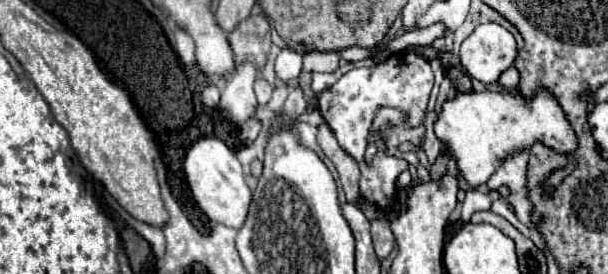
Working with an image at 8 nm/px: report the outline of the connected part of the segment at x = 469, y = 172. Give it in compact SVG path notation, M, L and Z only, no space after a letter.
M540 88L532 98L526 98L518 92L456 92L454 98L448 98L438 118L434 120L434 134L444 144L450 158L456 160L460 176L468 186L476 188L488 182L488 178L514 154L534 146L536 142L566 154L570 162L576 158L578 140L568 122L566 112L562 110L556 96Z

